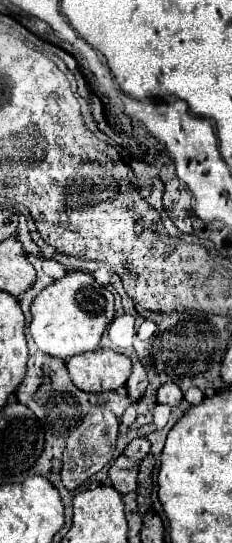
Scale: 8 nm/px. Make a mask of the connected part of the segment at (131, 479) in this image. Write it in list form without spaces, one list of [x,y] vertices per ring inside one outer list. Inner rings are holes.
[[[120,455],[120,457],[112,463],[108,477],[110,477],[110,481],[112,481],[112,487],[118,489],[118,493],[126,495],[126,493],[130,493],[130,491],[136,489],[138,463],[130,461],[126,455]]]

